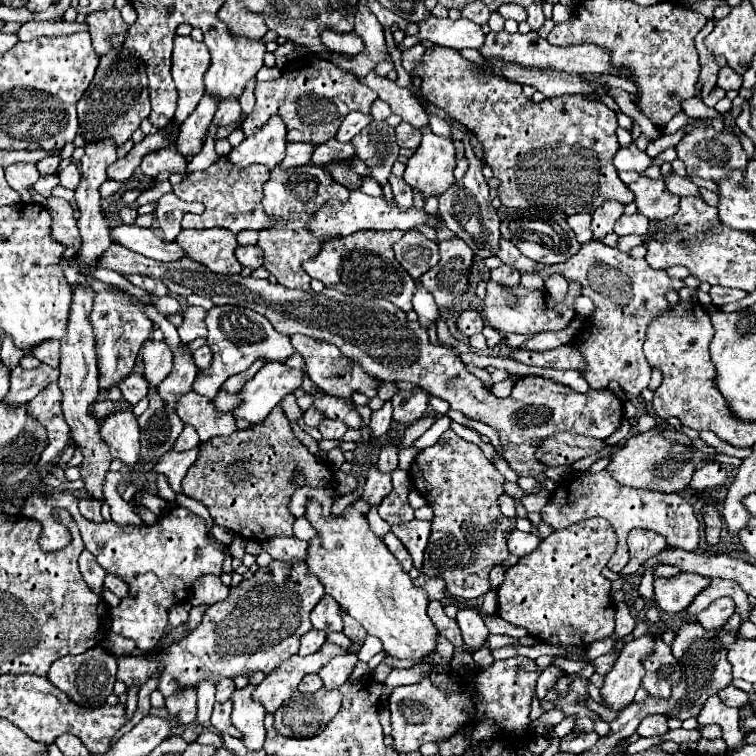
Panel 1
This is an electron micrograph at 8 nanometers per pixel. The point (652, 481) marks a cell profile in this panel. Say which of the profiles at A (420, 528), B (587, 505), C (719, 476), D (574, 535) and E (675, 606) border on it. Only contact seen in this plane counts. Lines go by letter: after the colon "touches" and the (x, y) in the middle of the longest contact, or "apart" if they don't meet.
A: apart
B: touches (638, 488)
C: touches (691, 478)
D: apart
E: apart

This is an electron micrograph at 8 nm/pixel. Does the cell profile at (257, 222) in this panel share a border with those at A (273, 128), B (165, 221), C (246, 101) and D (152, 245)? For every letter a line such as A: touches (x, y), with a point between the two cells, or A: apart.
A: touches (247, 166)
B: touches (181, 198)
C: apart
D: apart

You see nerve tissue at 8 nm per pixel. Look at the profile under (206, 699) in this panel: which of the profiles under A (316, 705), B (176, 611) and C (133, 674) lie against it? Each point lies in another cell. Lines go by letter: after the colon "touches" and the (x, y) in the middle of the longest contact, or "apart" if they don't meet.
A: apart
B: apart
C: touches (205, 680)

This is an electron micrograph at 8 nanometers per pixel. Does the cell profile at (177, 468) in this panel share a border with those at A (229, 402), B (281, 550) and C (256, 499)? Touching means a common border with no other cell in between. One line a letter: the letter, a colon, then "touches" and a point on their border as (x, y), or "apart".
A: apart
B: apart
C: touches (188, 469)

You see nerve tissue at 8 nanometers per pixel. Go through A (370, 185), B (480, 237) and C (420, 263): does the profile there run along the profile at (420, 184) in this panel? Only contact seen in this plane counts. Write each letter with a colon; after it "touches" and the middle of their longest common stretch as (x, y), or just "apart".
A: apart
B: touches (447, 189)
C: apart

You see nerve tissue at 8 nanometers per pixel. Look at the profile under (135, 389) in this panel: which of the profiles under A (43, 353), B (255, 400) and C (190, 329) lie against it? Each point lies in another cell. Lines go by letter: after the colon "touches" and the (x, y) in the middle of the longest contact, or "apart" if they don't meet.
A: apart
B: apart
C: apart

